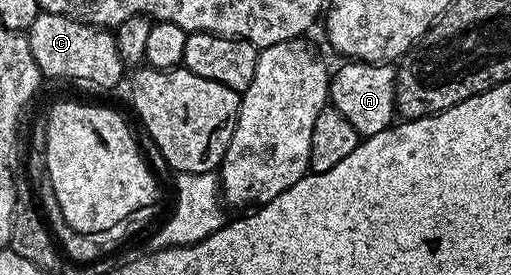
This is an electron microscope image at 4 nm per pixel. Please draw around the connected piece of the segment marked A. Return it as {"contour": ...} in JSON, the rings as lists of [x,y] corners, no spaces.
{"contour":[[[343,62],[343,67],[333,68],[330,77],[329,106],[334,107],[356,129],[360,137],[375,135],[392,126],[396,119],[396,71],[389,63]]]}

